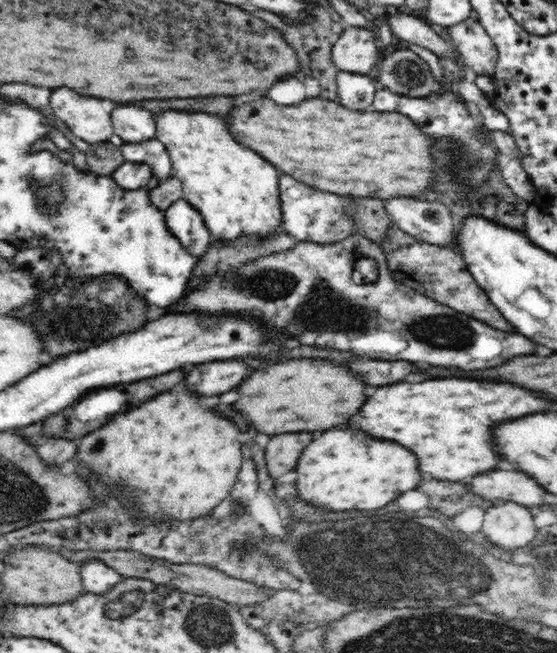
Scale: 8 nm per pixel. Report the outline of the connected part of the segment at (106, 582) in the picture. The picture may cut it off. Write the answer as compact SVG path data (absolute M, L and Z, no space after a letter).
M88 560L80 564L80 576L84 593L104 595L116 587L123 576L101 560Z

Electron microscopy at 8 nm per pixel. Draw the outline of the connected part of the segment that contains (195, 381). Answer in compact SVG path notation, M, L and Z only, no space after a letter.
M226 360L226 362L205 362L200 366L188 368L184 384L204 396L214 396L222 394L228 390L234 390L244 378L246 378L246 364L236 362L236 360Z

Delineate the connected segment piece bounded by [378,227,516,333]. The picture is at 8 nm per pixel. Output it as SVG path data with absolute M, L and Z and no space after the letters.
M398 227L390 228L386 232L386 238L380 240L378 245L384 251L389 274L392 274L394 279L418 290L420 294L426 295L440 304L467 314L492 328L504 333L516 332L496 308L496 305L490 301L485 290L476 283L476 279L468 270L468 265L458 250L422 242Z

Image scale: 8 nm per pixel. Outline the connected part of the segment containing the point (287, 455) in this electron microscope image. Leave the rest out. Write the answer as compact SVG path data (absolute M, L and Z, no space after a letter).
M278 434L274 436L266 448L266 466L272 478L278 478L284 472L294 470L302 450L312 442L312 434Z

